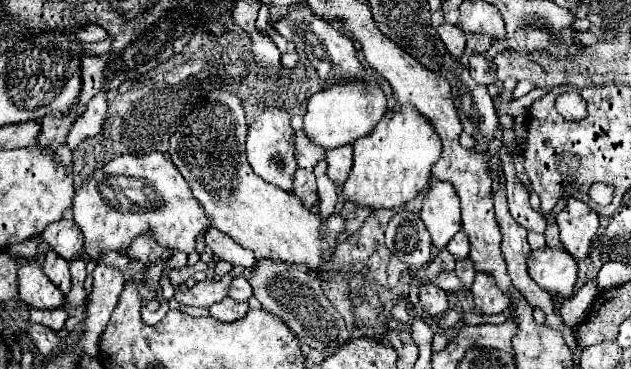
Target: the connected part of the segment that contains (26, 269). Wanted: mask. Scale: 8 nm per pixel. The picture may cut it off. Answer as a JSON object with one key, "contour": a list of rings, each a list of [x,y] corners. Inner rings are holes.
{"contour":[[[26,261],[18,267],[18,295],[34,309],[60,309],[64,307],[64,293],[44,275],[38,261]]]}

